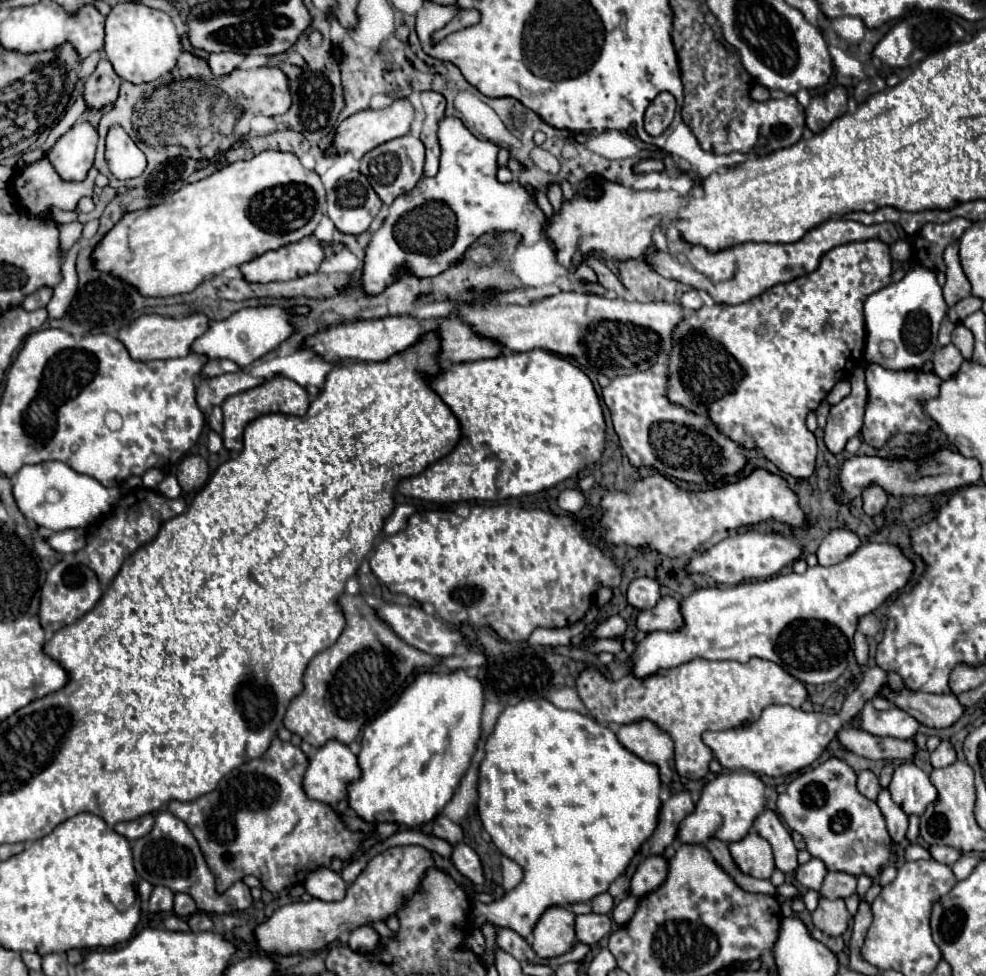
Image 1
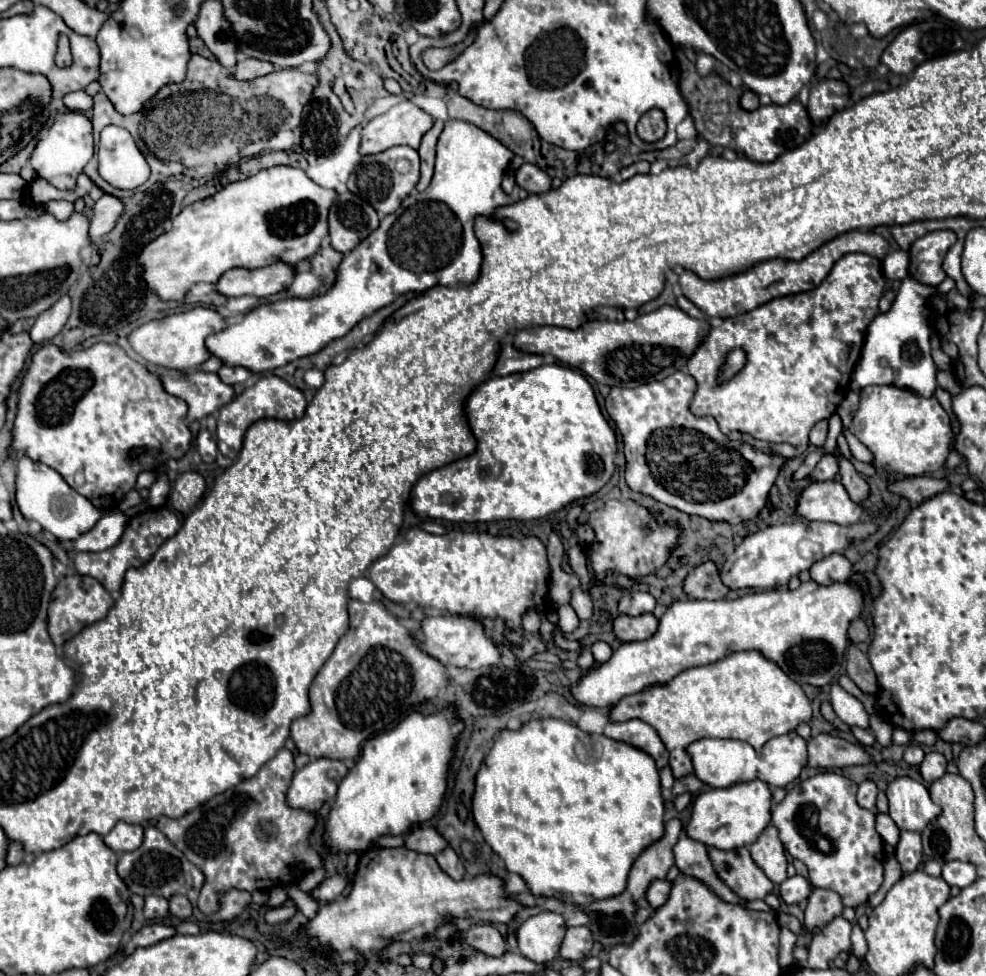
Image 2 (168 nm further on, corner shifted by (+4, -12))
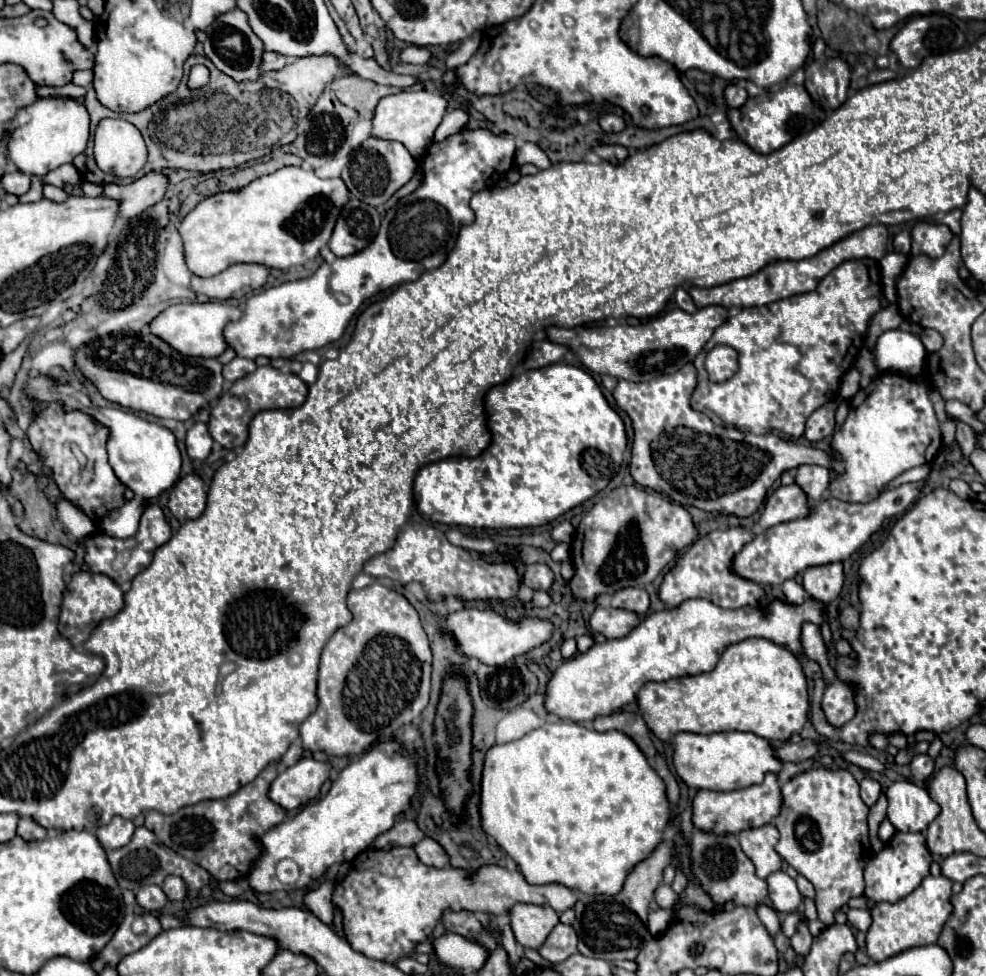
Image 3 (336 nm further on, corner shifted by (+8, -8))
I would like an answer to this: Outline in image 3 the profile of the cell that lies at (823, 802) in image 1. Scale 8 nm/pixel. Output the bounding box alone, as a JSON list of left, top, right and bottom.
[774,769,874,925]

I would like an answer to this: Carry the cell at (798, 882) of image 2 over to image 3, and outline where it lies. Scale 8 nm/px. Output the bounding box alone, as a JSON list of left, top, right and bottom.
[766,871,802,913]

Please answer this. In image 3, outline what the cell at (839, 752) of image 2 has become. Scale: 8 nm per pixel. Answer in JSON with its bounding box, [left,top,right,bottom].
[776,739,818,763]

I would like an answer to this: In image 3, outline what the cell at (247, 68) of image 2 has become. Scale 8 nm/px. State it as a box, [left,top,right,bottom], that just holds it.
[260,53,288,71]

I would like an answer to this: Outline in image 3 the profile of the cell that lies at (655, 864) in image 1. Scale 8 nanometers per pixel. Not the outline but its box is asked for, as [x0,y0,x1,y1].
[654,885,676,909]

